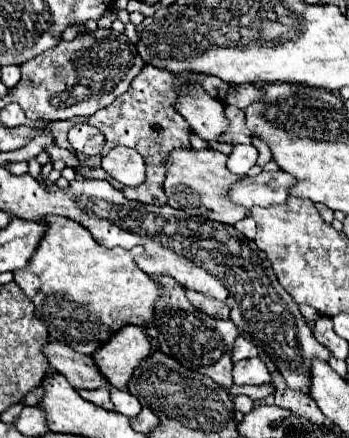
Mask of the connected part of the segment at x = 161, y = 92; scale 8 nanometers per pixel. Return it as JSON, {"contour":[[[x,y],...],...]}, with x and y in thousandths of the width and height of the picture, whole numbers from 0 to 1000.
{"contour":[[[421,146],[398,178],[387,178],[387,187],[375,187],[370,205],[358,215],[347,215],[318,242],[307,242],[307,251],[284,251],[284,260],[266,260],[266,265],[249,265],[249,269],[209,269],[209,274],[186,274],[186,279],[146,279],[135,301],[146,301],[158,311],[158,329],[175,333],[175,338],[203,338],[203,329],[192,324],[192,301],[203,288],[215,283],[261,283],[272,292],[289,297],[289,306],[301,311],[301,333],[295,333],[295,347],[284,356],[244,356],[244,352],[215,352],[226,361],[226,388],[221,397],[232,393],[238,379],[249,384],[266,384],[266,393],[278,393],[284,411],[301,411],[301,388],[284,379],[284,365],[301,356],[301,347],[312,347],[318,338],[330,333],[370,333],[370,338],[387,338],[410,365],[415,365],[415,379],[421,379],[421,402],[415,402],[415,416],[393,429],[370,429],[370,425],[352,425],[341,420],[335,411],[312,406],[307,411],[318,416],[324,429],[335,429],[341,438],[352,438],[352,447],[370,457],[393,457],[404,466],[444,466],[444,470],[473,470],[479,466],[479,452],[473,452],[473,438],[467,438],[467,361],[501,342],[501,338],[542,338],[542,306],[547,306],[547,292],[536,288],[530,269],[519,260],[501,256],[501,247],[490,242],[490,228],[501,228],[501,192],[513,192],[507,178],[530,174],[513,169],[490,169],[479,155],[450,155],[450,151],[433,151]]]}

